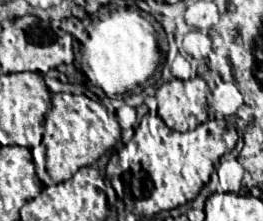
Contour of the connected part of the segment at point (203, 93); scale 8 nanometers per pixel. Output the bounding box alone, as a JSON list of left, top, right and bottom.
[157,77,209,131]

